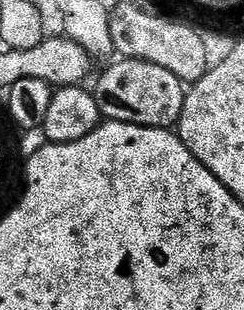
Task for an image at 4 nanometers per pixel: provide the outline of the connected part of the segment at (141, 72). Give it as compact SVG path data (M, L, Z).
M120 58L117 62L93 86L100 116L112 123L174 128L187 100L184 82L168 69L147 60Z

